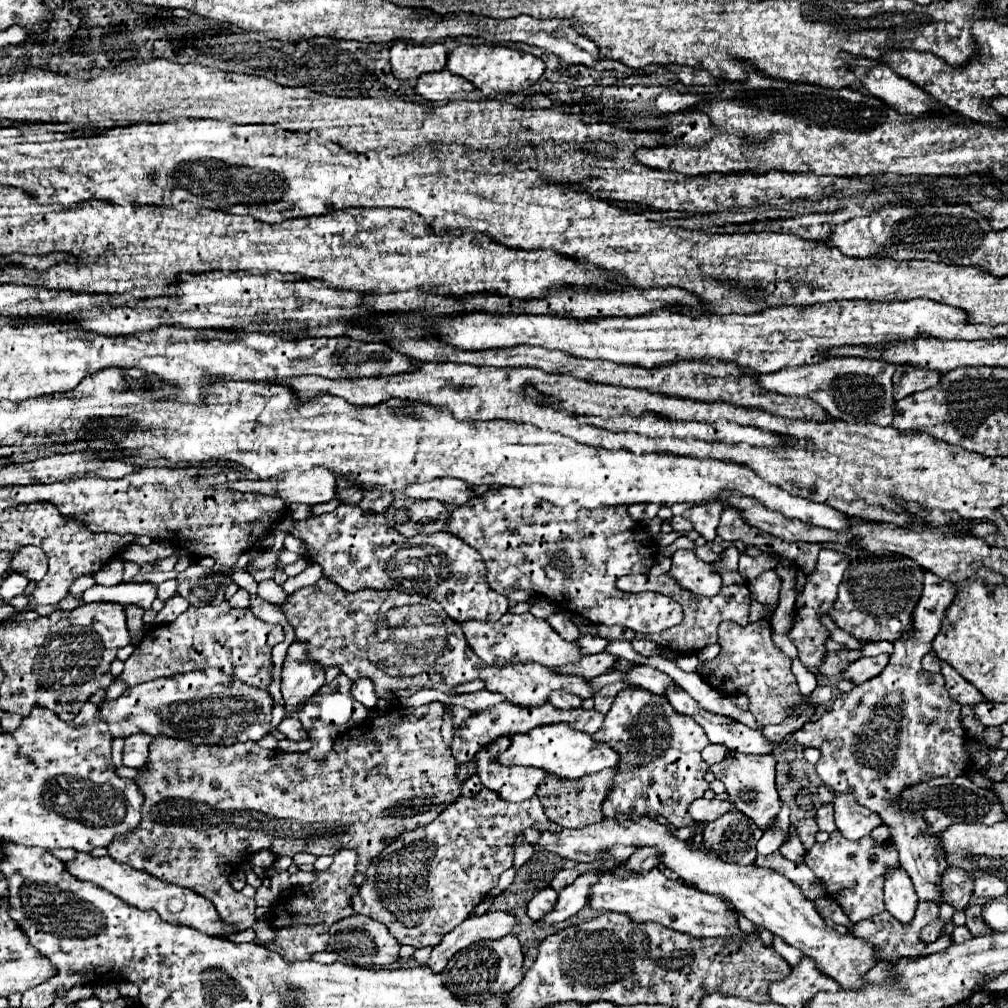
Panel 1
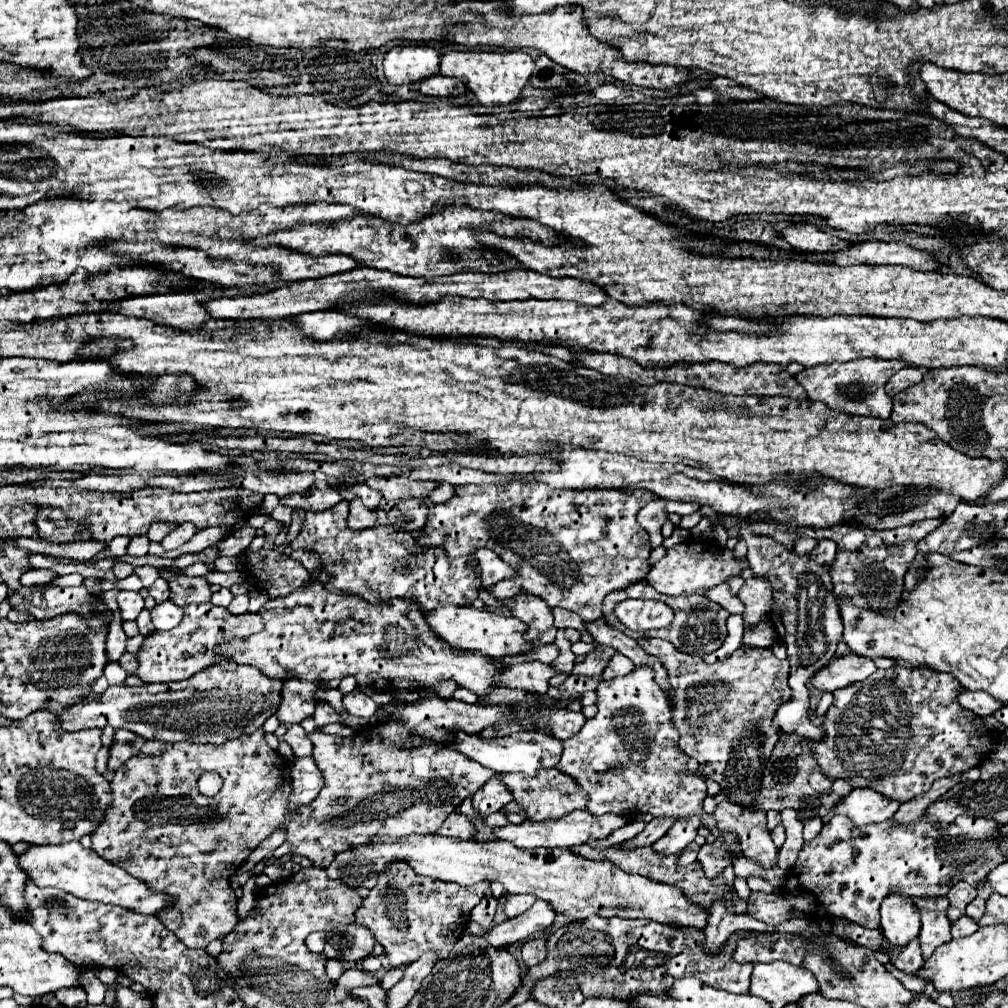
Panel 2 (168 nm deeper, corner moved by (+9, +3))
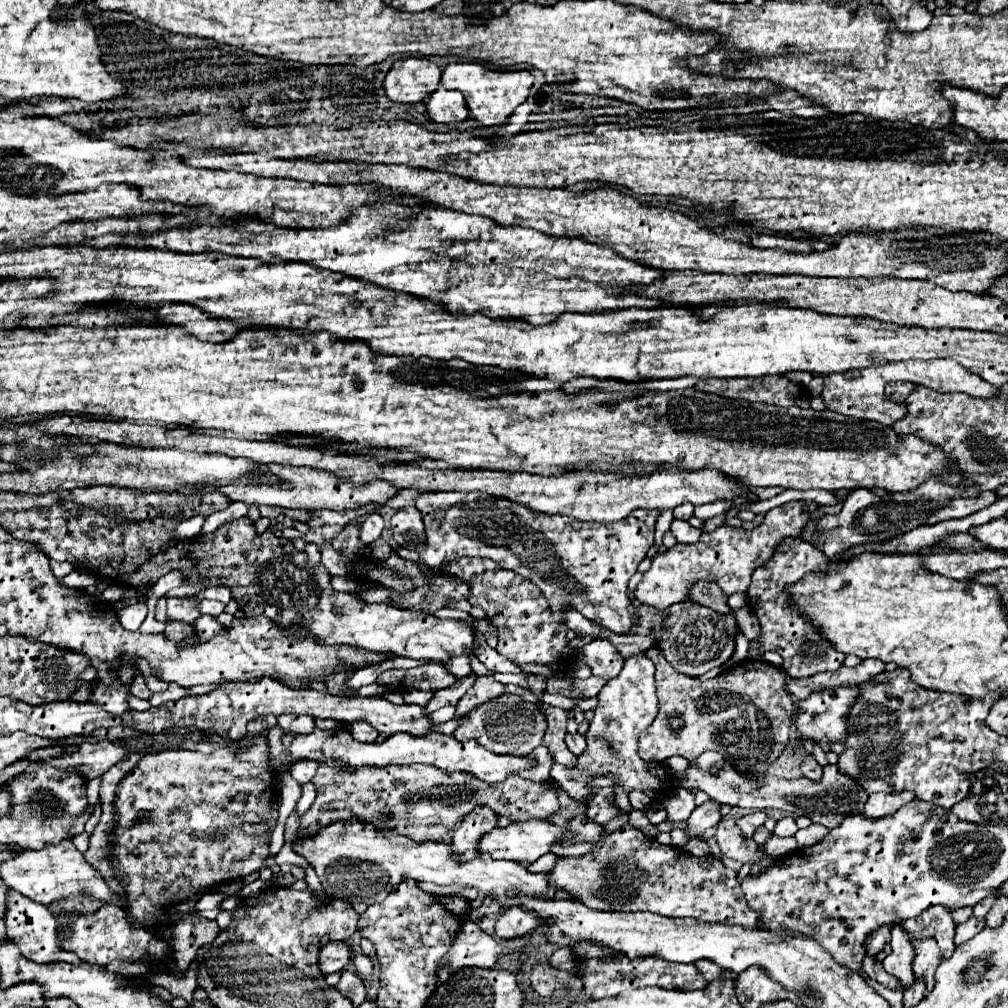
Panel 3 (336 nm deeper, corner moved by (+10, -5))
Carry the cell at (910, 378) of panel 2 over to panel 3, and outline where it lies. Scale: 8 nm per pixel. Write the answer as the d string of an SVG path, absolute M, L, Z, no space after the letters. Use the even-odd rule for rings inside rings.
M889 383L885 387L885 397L889 397L889 401L903 403L913 393L913 389L915 389L913 383Z

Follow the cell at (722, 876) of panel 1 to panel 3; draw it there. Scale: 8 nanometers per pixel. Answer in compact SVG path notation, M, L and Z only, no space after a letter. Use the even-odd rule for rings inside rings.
M549 821L511 823L505 829L495 827L479 841L479 851L489 853L493 859L511 859L533 863L551 847L559 845L561 837L571 837L569 829L557 827Z

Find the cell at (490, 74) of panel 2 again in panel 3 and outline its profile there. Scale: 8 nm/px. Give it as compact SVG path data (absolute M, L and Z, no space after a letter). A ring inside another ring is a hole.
M463 61L463 63L451 63L445 67L445 71L441 75L441 85L445 89L461 91L467 101L469 115L473 119L477 119L481 125L501 125L509 119L509 115L515 111L515 107L527 99L529 89L533 85L533 75L527 69L523 69L523 71L493 71L479 63Z

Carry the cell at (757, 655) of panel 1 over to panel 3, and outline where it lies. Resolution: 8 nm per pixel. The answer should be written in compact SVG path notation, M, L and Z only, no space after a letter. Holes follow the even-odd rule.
M657 647L643 651L643 655L649 657L657 667L655 681L657 681L659 713L653 725L649 725L649 729L645 729L645 733L641 733L639 737L641 759L663 763L673 755L681 755L687 761L697 761L697 757L705 751L719 751L723 759L735 767L735 771L759 777L767 773L769 765L785 751L789 741L789 727L795 715L795 703L785 689L787 677L783 669L769 665L761 659L745 659L731 671L725 671L713 679L699 679L679 673L673 665L665 661L665 657Z

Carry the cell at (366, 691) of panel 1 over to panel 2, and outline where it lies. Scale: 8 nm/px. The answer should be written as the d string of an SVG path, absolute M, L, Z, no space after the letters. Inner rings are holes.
M354 689L352 693L348 693L344 697L344 707L350 715L356 715L356 717L364 717L364 719L370 719L376 711L378 711L378 705L364 693L360 693L358 689Z

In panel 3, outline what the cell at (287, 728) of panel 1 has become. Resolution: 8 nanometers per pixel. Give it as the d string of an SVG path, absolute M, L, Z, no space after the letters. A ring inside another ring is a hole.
M301 759L301 761L295 761L291 765L291 775L299 783L309 783L313 779L313 775L315 775L315 769L317 769L317 763L315 761Z

